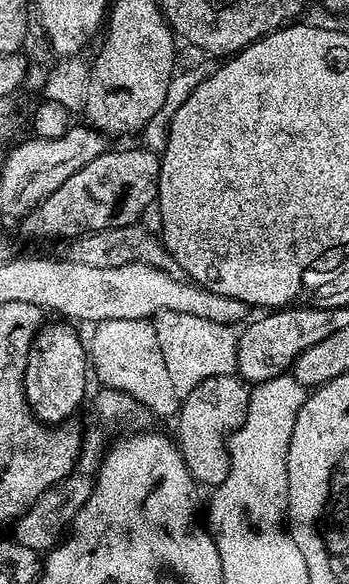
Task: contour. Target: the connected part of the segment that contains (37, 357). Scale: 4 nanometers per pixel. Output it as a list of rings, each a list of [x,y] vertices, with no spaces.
[[[43,324],[34,336],[24,371],[24,391],[28,407],[37,421],[51,427],[69,422],[69,417],[81,407],[82,400],[86,397],[88,349],[84,341],[78,338],[73,324],[62,324],[66,325]]]

